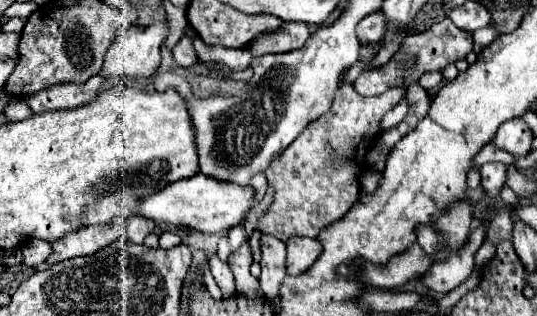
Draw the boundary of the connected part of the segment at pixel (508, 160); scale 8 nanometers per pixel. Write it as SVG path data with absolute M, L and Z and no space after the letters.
M483 146L483 150L475 156L475 168L481 168L485 162L503 162L503 164L515 164L515 156L497 148L497 146Z

